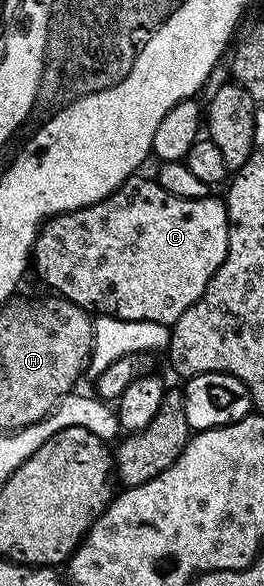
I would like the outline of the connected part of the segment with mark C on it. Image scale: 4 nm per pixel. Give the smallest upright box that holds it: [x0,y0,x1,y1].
[31,173,229,325]

